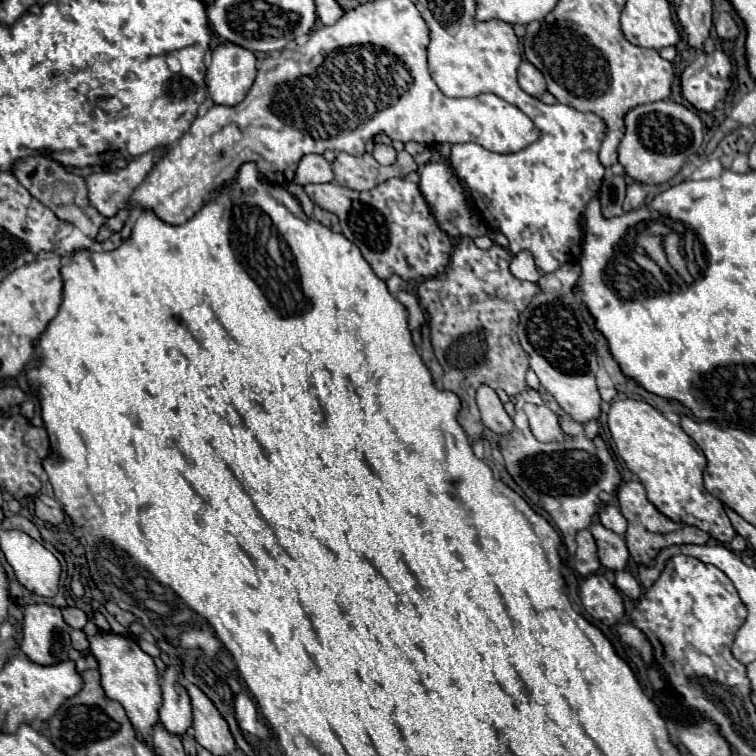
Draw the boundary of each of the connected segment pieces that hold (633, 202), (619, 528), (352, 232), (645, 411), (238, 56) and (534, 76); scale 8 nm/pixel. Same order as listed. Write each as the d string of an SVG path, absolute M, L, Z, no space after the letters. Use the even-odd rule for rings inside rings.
M633 183L627 187L627 197L625 197L625 211L631 211L631 209L637 209L645 203L645 191L641 187L641 183Z
M605 505L599 509L599 521L605 529L611 529L617 535L623 535L627 529L627 519L620 509L614 505Z
M417 173L393 177L369 191L353 191L337 183L311 183L305 185L305 191L313 203L339 217L343 235L361 249L381 279L389 279L393 273L405 281L419 277L429 279L445 271L451 255L451 239L433 219L419 191Z
M633 399L615 401L609 409L607 425L621 459L627 463L629 471L641 479L649 501L659 513L675 523L699 527L723 545L735 537L723 503L703 489L705 455L681 427L673 425L651 405Z
M223 41L221 45L217 45L213 49L213 59L207 69L207 87L209 87L211 99L219 105L237 105L253 85L253 79L257 75L255 63L257 63L255 55L241 45L235 45L231 41Z
M523 61L519 65L519 87L533 97L541 97L547 91L541 71L537 71L529 61Z

